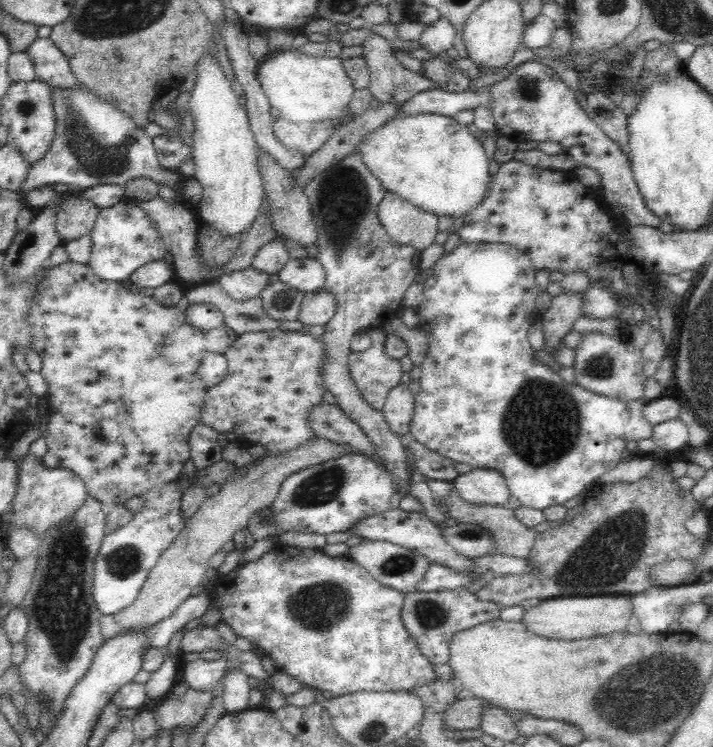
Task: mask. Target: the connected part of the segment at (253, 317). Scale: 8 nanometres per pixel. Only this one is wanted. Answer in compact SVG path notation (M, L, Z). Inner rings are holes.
M216 280L186 292L189 303L213 304L223 316L223 324L233 336L246 332L266 332L282 328L282 321L270 317L260 297L240 302L233 300Z

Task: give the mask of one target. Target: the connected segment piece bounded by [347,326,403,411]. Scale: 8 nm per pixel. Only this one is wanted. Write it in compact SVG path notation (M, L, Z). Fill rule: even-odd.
M372 327L369 330L372 346L368 350L364 352L351 350L348 353L347 367L361 397L370 408L382 411L388 391L400 382L403 371L398 359L388 358L384 354L386 337L379 330L384 328Z

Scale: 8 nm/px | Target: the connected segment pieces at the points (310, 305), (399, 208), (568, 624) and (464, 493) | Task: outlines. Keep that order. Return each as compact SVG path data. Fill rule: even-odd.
M322 287L316 292L306 293L301 304L298 320L304 325L326 324L336 314L337 296Z
M390 191L377 206L377 217L392 240L418 250L432 245L438 233L439 218L434 213L424 212Z
M630 594L554 597L542 600L537 607L526 610L522 623L539 636L555 640L579 640L625 632L633 613Z
M474 468L453 481L458 497L468 505L506 507L511 498L505 478L496 470Z

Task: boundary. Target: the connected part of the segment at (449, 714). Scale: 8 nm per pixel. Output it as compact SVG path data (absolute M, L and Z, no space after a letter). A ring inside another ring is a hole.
M474 696L458 699L452 708L446 710L444 725L453 731L480 728L484 710L492 706L497 706L497 704Z

